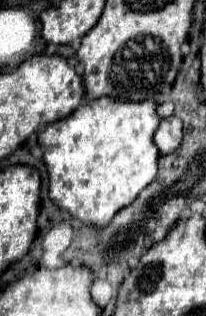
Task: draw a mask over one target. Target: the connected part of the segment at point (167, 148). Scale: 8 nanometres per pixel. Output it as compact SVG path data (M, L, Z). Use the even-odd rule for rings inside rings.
M167 117L161 121L157 133L155 133L155 143L161 151L161 155L169 155L177 151L177 147L183 141L183 123L177 117Z

